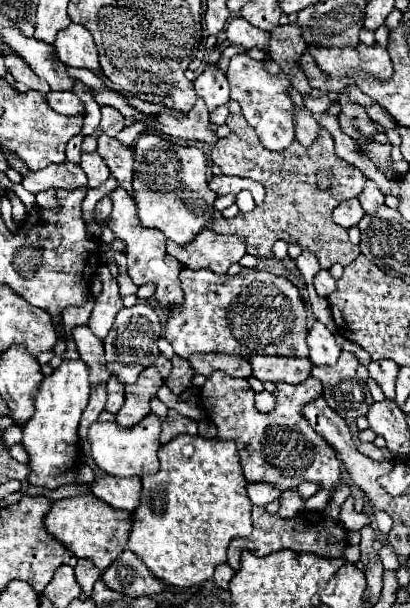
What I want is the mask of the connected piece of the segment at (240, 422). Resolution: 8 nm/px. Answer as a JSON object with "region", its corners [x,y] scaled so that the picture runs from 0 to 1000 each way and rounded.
{"region":[[[524,610],[515,620],[505,620],[500,633],[485,643],[490,666],[515,692],[529,699],[534,719],[578,729],[593,781],[602,791],[646,791],[685,808],[720,804],[739,791],[763,791],[783,798],[783,808],[749,821],[754,840],[788,840],[802,827],[812,801],[832,791],[817,738],[778,712],[768,712],[768,706],[739,686],[744,663],[759,663],[759,656],[773,656],[783,646],[783,627],[763,620],[754,620],[734,633],[676,630],[676,640],[666,643],[671,673],[661,679],[632,679],[617,663],[622,643],[598,623],[573,623],[539,610]]]}

